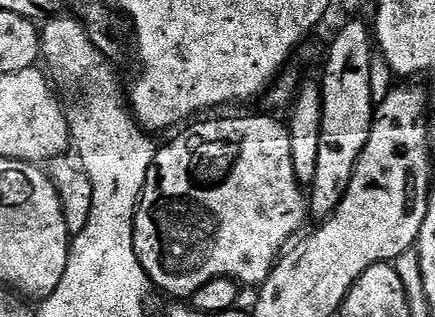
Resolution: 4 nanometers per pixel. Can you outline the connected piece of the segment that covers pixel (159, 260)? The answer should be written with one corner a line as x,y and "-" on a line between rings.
272,117
204,120
208,119
197,120
200,121
197,125
189,124
180,131
185,133
177,132
177,137
169,145
161,144
157,148
132,224
134,251
149,282
155,288
157,285
173,293
176,299
191,298
206,283
219,277
228,277
245,286
263,285
278,258
285,252
284,244
310,217
305,190
300,190
303,189
301,182
294,175
290,135
283,120
275,121

